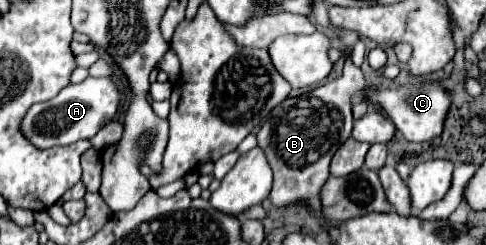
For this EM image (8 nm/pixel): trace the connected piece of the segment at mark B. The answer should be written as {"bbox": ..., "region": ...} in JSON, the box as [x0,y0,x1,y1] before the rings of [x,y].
{"bbox":[257,60,363,218],"region":[[[345,60],[345,68],[339,78],[307,94],[287,98],[271,112],[267,122],[263,122],[257,140],[265,150],[275,174],[273,190],[269,194],[273,206],[281,208],[297,200],[307,200],[315,214],[321,218],[319,190],[323,186],[323,180],[329,178],[329,162],[333,154],[351,136],[351,96],[363,86],[363,72],[353,66],[351,60]]]}

